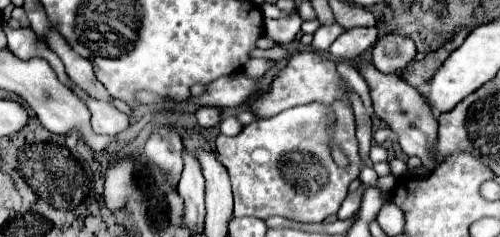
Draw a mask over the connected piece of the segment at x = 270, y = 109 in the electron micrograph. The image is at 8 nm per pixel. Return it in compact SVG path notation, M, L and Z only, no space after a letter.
M298 53L298 55L290 57L288 65L276 75L270 91L252 101L250 109L258 117L272 117L272 115L280 113L282 109L290 109L294 105L304 105L304 103L312 103L312 101L322 101L322 103L330 105L332 101L340 99L344 91L346 91L346 87L338 79L336 65L330 59L322 57L320 53Z

